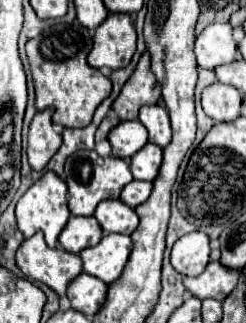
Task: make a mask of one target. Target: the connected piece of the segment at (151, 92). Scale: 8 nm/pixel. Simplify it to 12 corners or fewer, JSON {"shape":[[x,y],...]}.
{"shape":[[143,52],[111,110],[135,120],[141,106],[155,104],[161,86]]}

